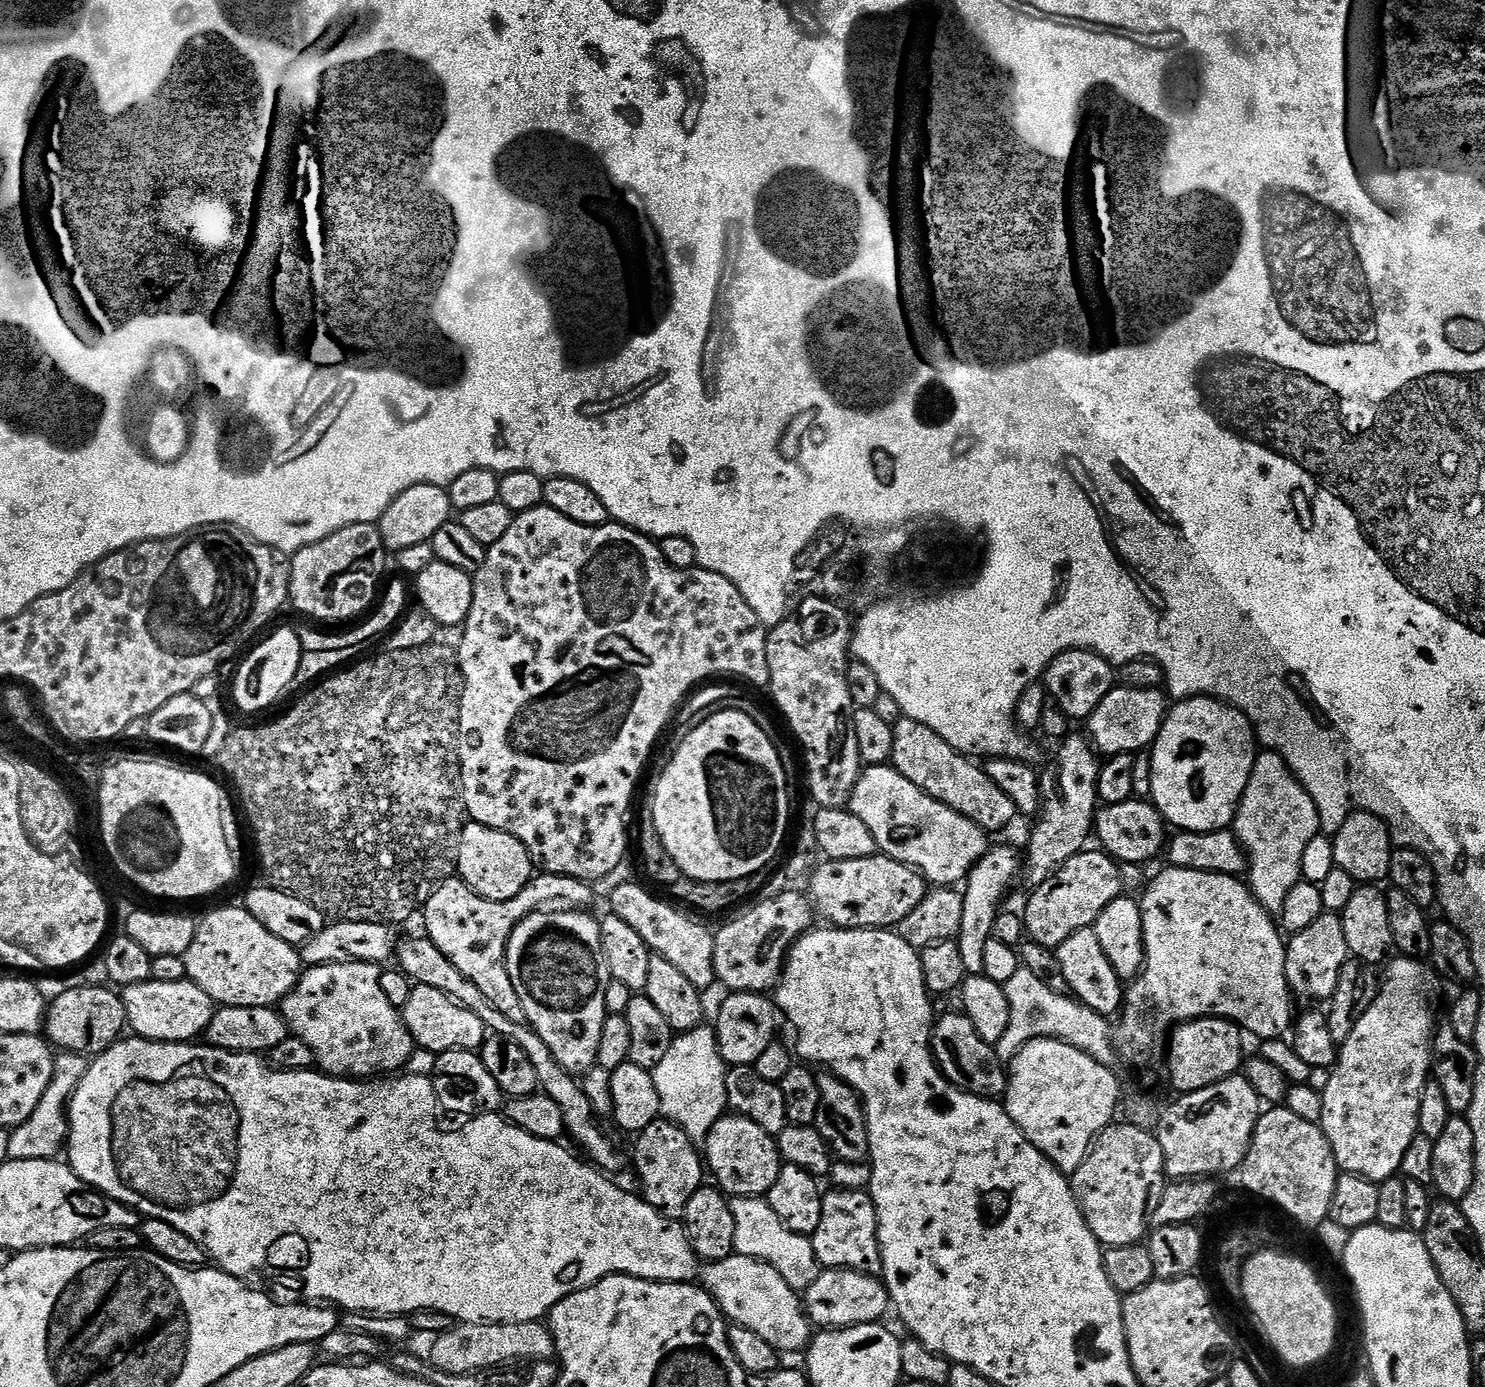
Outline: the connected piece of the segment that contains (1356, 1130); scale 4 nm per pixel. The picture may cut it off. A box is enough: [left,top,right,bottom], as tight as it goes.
[1319,955,1432,1182]

